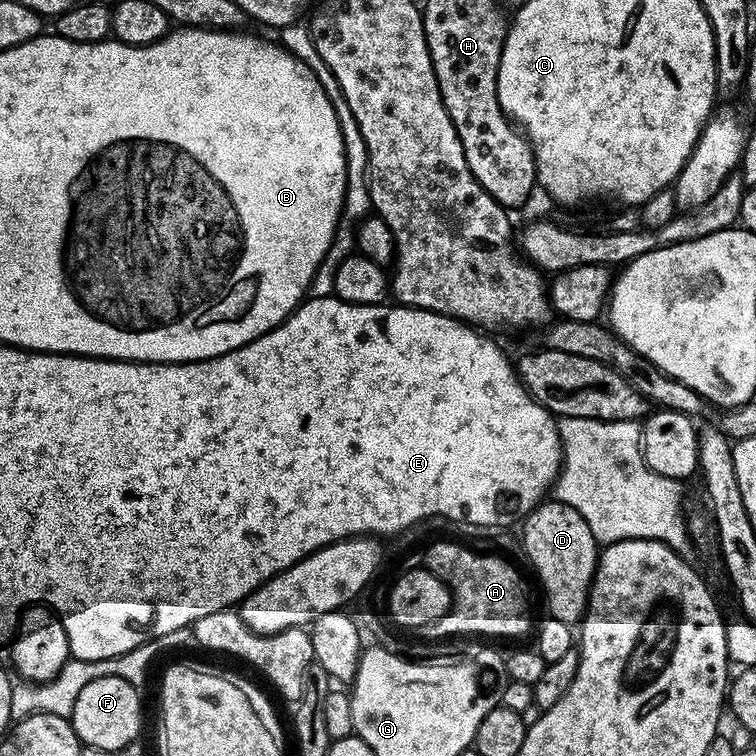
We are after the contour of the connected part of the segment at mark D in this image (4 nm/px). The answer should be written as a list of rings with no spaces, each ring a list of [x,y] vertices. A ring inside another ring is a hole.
[[[552,498],[537,504],[536,510],[528,513],[522,527],[524,552],[540,575],[540,584],[548,599],[547,611],[562,622],[575,625],[585,615],[598,559],[598,545],[594,534],[590,534],[590,526],[586,526],[586,518],[582,518],[576,508]]]

